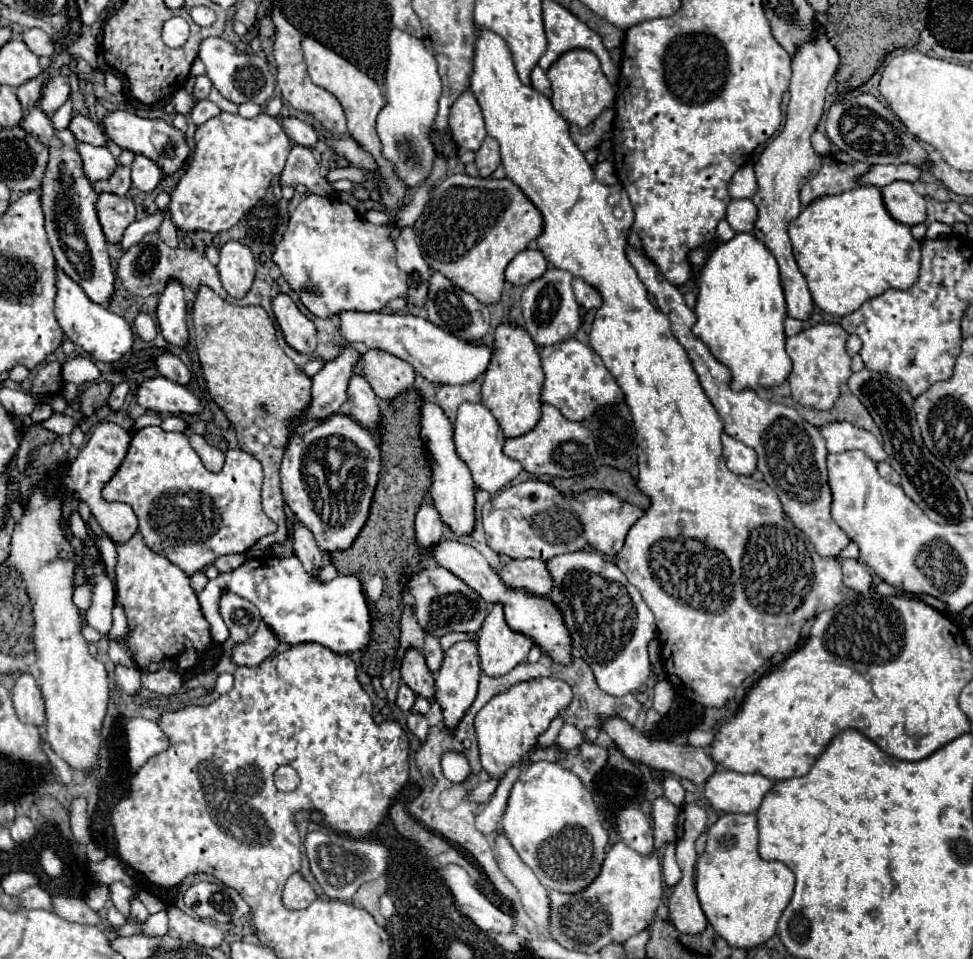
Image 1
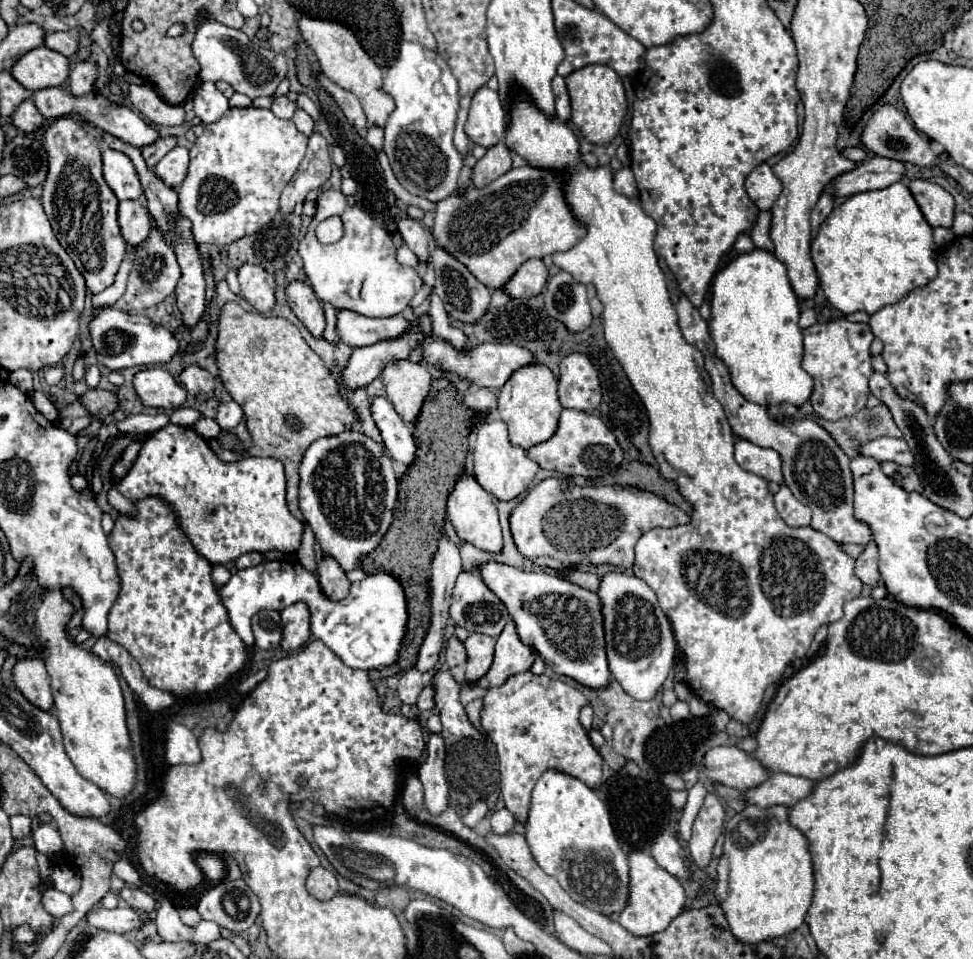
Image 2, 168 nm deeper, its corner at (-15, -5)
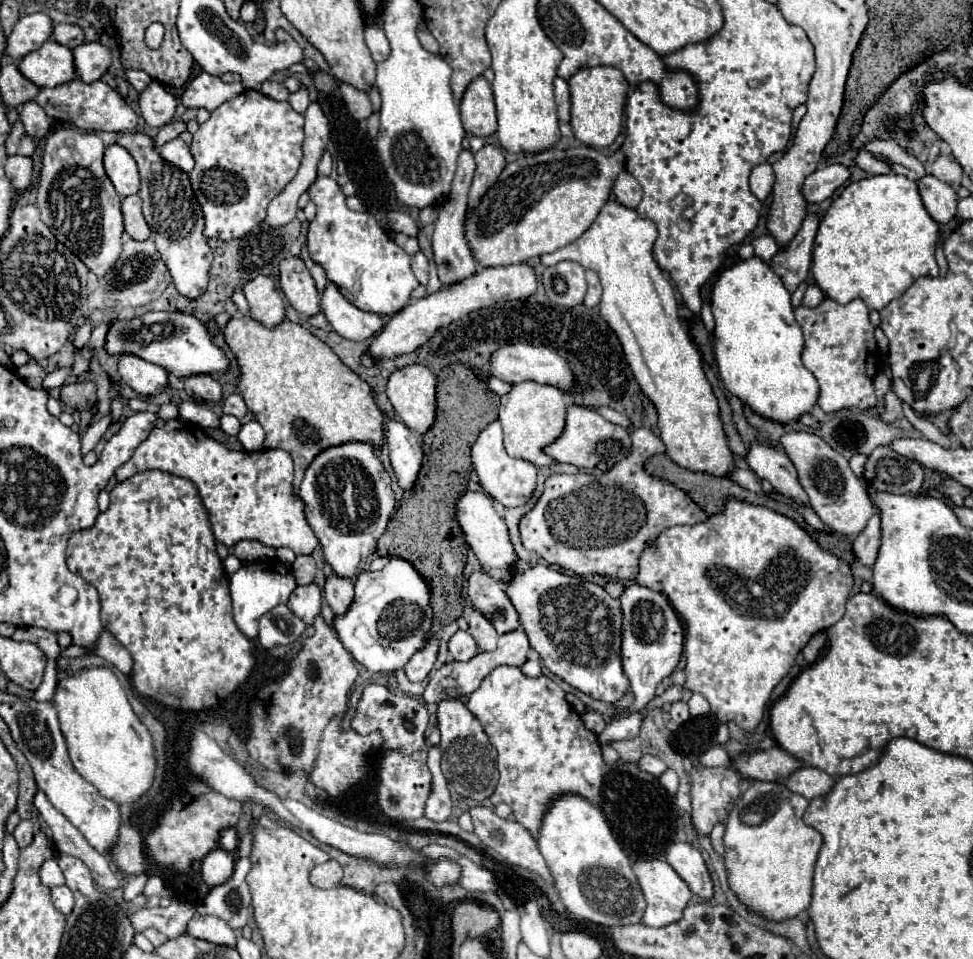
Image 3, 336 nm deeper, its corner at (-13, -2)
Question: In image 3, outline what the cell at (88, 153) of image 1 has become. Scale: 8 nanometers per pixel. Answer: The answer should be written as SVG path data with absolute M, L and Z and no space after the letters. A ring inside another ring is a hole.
M119 144L105 148L105 172L121 198L139 192L139 172L133 156Z

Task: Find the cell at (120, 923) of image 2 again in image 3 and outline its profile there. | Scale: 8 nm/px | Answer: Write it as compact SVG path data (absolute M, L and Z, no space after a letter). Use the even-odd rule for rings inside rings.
M173 900L167 908L139 908L137 912L129 914L129 920L135 932L155 928L167 938L177 938L185 932L187 922L193 918L193 914L195 908L189 902Z

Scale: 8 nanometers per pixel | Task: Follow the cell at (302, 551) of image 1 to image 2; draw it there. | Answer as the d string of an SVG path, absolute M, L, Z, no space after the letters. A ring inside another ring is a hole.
M325 557L321 561L321 565L317 567L319 573L319 583L323 593L327 595L327 599L331 601L341 601L349 595L351 589L351 581L347 579L345 571L339 567L339 563L331 557Z

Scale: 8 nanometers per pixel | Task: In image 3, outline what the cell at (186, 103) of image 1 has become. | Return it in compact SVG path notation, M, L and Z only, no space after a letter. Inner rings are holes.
M151 82L143 92L139 92L139 108L149 126L165 126L175 116L175 98L165 90L163 84Z

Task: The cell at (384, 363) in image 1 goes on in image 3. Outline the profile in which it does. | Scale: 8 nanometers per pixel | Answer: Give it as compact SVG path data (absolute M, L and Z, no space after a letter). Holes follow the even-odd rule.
M421 364L399 368L387 382L397 418L419 434L425 434L435 420L435 382L431 370Z

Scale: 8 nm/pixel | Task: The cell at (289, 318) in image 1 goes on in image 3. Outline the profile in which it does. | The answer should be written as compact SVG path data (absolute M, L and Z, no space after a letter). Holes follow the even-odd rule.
M285 258L279 266L279 284L289 304L303 316L315 316L319 312L319 292L301 258Z

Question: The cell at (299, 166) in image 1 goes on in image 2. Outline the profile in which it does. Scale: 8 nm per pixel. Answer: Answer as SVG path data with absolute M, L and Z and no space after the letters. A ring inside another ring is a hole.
M313 131L309 137L309 147L307 153L289 181L289 185L283 189L281 199L279 199L279 211L281 213L291 213L297 203L305 201L305 195L313 189L319 189L331 175L331 157L327 149L327 139L319 133Z

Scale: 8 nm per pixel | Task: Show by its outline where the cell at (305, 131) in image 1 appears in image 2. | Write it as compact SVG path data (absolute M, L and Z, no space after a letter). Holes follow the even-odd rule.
M297 109L297 111L295 111L295 115L293 115L293 123L295 123L297 129L299 129L301 133L305 133L305 135L311 135L311 131L315 129L311 115L305 113L303 109Z

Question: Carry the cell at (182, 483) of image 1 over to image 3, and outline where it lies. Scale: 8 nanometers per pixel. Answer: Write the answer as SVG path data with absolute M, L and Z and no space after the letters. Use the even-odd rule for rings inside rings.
M169 420L151 430L131 460L115 472L115 478L121 482L147 470L161 470L191 480L209 514L215 540L227 548L241 540L257 540L269 548L287 546L295 554L311 554L319 544L305 520L301 498L291 492L293 460L285 450L235 452L203 434L197 424Z

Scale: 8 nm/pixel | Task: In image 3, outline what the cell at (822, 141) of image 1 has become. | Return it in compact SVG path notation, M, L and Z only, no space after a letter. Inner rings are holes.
M893 138L889 140L873 140L869 144L865 144L865 150L871 152L873 156L881 154L885 156L889 162L895 162L895 164L901 164L905 168L911 168L919 178L923 178L927 172L925 172L925 166L911 154L907 154Z

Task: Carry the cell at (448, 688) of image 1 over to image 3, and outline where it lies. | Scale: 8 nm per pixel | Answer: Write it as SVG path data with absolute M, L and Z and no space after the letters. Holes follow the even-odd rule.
M473 612L469 618L469 634L475 638L481 652L493 652L493 648L497 648L499 634L491 626L491 622L479 612Z

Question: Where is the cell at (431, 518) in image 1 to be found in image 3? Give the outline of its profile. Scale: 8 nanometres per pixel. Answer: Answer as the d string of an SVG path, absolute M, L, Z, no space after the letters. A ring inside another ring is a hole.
M431 638L421 650L417 650L411 660L407 662L405 666L405 672L407 672L407 678L411 682L421 682L427 678L427 674L431 672L435 660L437 660L437 652L439 652L439 640L437 638Z

